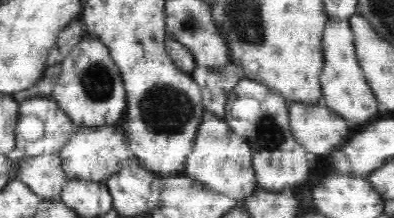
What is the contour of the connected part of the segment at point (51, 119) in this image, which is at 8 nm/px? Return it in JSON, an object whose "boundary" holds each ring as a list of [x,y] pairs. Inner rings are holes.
{"boundary":[[[33,97],[33,99],[22,101],[19,113],[21,115],[37,115],[45,125],[45,135],[41,135],[35,141],[27,141],[27,139],[17,137],[17,149],[23,149],[24,157],[59,153],[71,134],[80,128],[59,107],[59,104],[49,97]]]}

